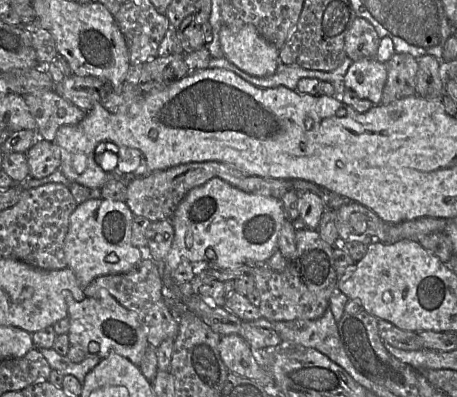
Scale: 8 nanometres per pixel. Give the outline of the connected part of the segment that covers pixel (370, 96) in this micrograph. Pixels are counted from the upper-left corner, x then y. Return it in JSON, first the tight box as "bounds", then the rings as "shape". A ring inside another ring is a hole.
{"bounds":[344,58,386,105],"shape":[[[365,58],[352,62],[344,77],[344,83],[361,100],[369,100],[377,105],[382,101],[386,79],[386,64],[376,58]]]}

